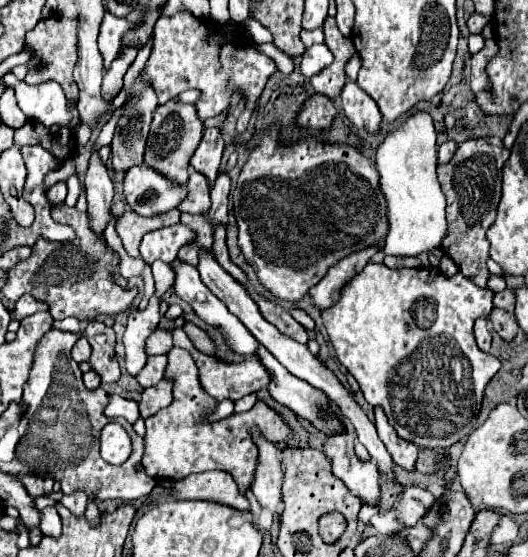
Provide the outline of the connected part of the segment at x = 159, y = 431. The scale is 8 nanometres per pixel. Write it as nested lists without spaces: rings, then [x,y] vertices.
[[[173,347],[167,353],[165,379],[173,381],[173,403],[167,409],[161,409],[157,415],[145,419],[145,453],[141,459],[141,467],[149,477],[165,477],[165,479],[181,479],[191,473],[203,473],[211,469],[227,471],[245,493],[249,487],[249,477],[253,477],[253,461],[257,461],[257,449],[253,449],[253,441],[249,441],[249,425],[257,425],[269,441],[287,445],[287,437],[291,435],[289,427],[283,419],[269,409],[265,403],[257,401],[255,407],[247,413],[229,415],[217,423],[201,423],[201,419],[217,407],[215,401],[205,397],[197,381],[197,367],[189,353],[181,347]]]

